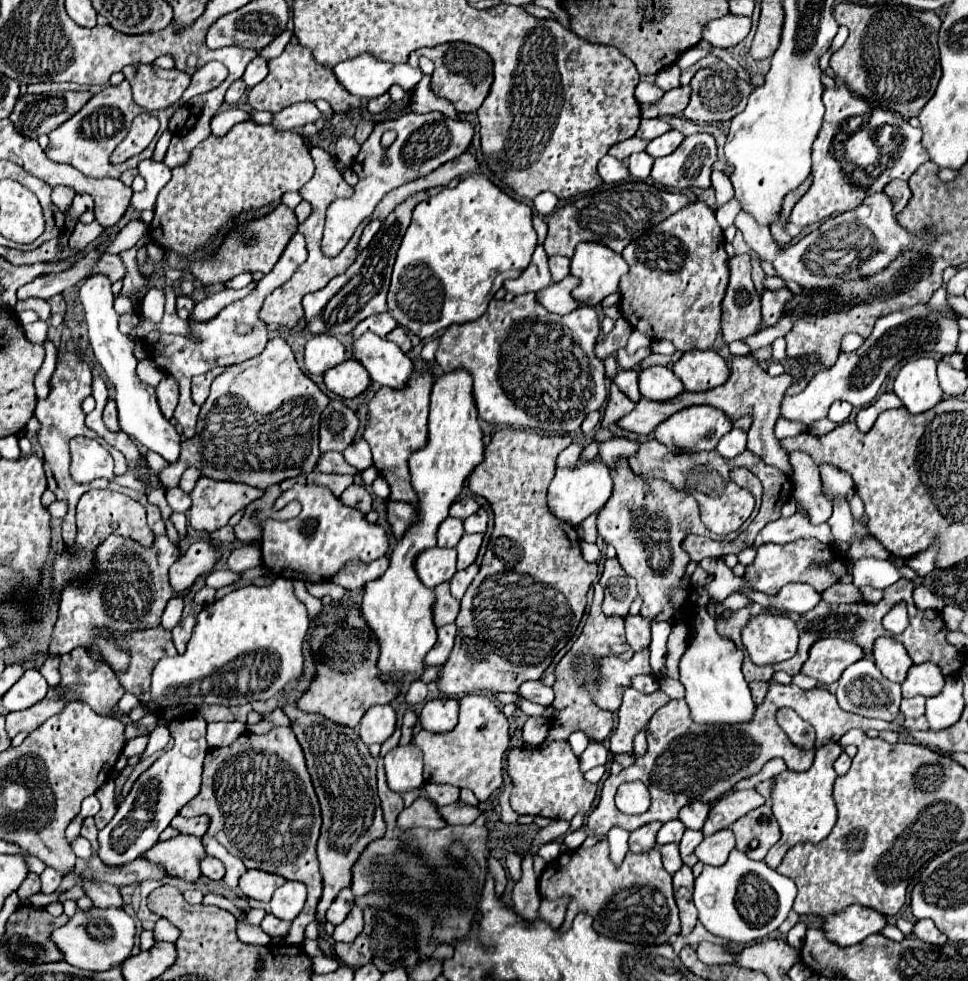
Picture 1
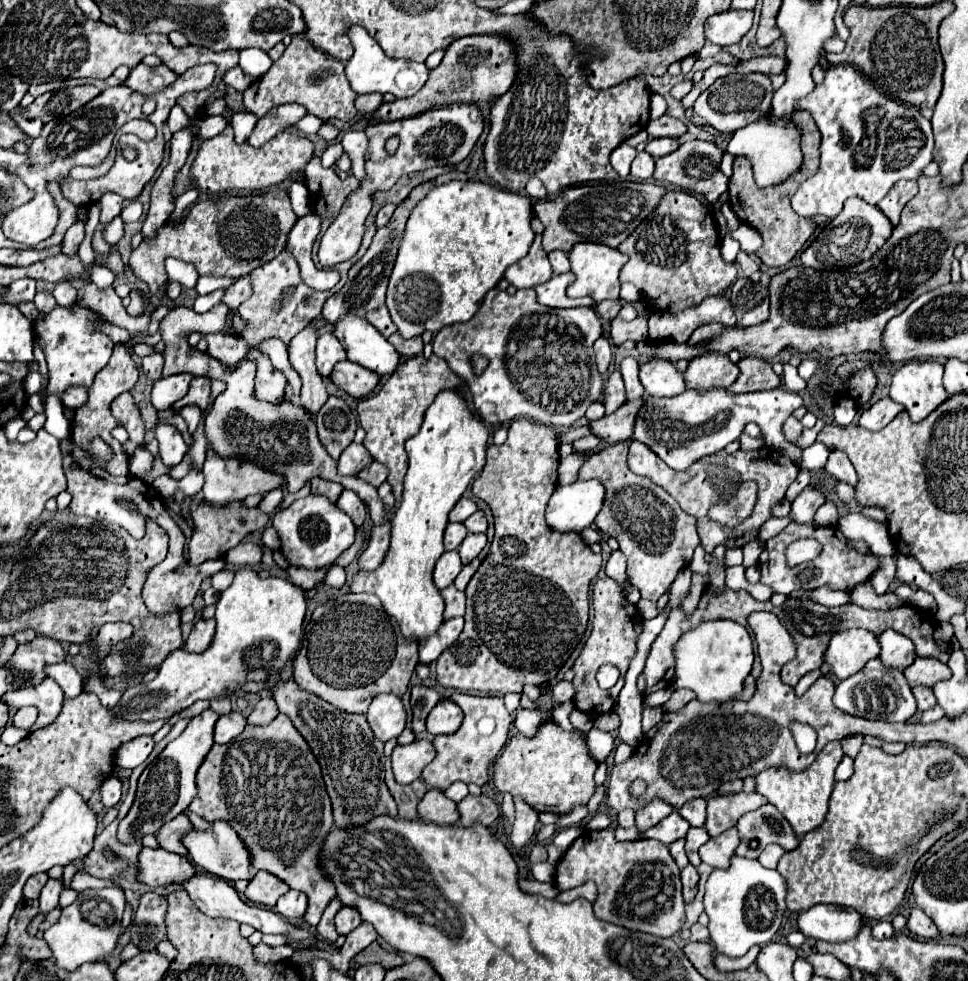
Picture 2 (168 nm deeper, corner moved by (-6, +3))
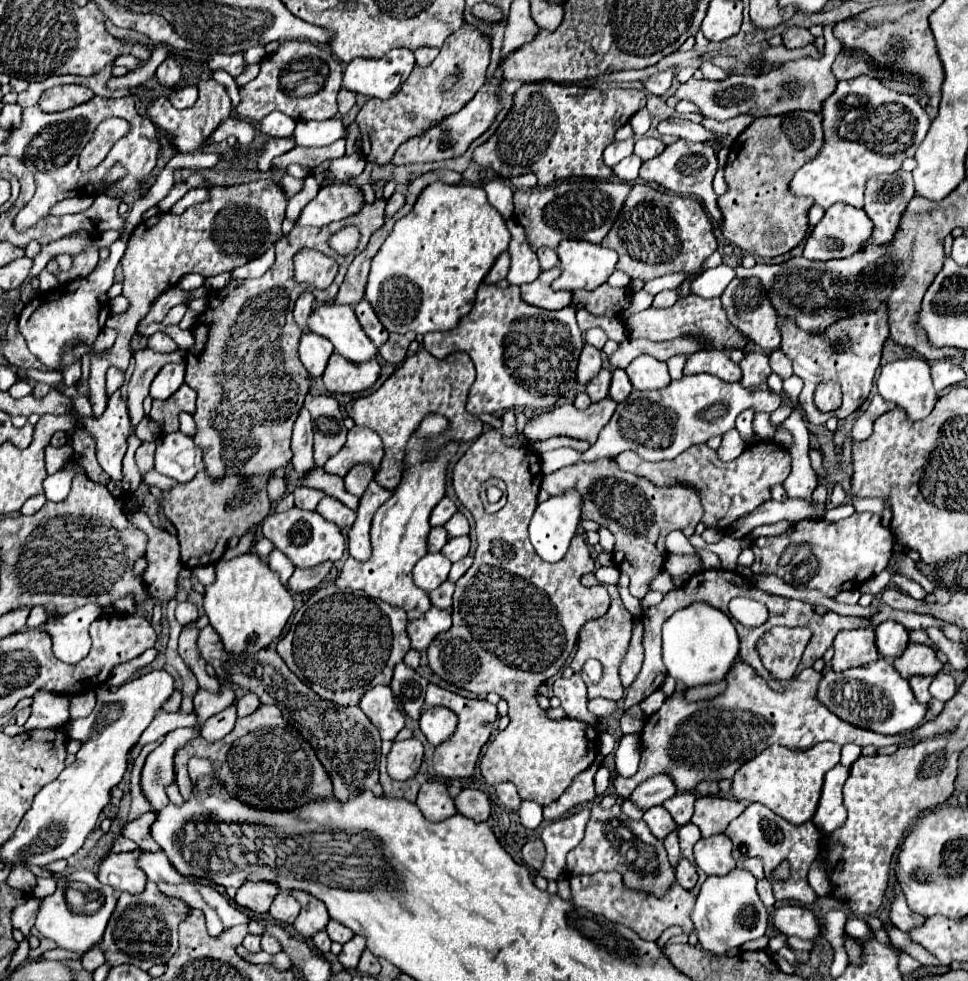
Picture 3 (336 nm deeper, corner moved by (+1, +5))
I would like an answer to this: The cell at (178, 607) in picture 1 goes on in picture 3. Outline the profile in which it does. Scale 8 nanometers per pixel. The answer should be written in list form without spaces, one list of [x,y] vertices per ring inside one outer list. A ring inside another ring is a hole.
[[[178,602],[176,606],[176,620],[186,626],[198,618],[198,608],[192,602]]]

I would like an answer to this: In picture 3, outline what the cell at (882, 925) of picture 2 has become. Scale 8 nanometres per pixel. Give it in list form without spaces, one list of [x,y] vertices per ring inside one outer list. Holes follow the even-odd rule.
[[[850,918],[848,922],[846,922],[846,934],[850,934],[850,938],[854,938],[854,940],[864,940],[868,934],[870,934],[870,928],[868,928],[868,924],[864,922],[864,920],[860,920],[860,918]]]

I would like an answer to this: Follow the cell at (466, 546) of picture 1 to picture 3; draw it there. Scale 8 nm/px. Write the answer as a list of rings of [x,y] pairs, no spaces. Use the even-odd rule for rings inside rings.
[[[458,536],[458,538],[450,538],[450,542],[446,542],[442,546],[442,554],[450,560],[450,562],[458,562],[460,558],[464,558],[470,550],[470,538],[468,536]]]

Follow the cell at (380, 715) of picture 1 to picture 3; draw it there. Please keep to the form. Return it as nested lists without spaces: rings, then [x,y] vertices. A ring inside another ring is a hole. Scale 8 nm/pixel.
[[[376,686],[362,696],[362,710],[378,726],[382,740],[394,740],[404,728],[406,718],[398,710],[392,690],[388,686]]]

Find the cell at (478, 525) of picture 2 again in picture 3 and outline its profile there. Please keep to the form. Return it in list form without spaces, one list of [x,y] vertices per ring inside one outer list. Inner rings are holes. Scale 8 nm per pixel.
[[[456,512],[446,524],[444,524],[444,530],[448,532],[448,536],[466,536],[468,534],[468,520],[462,512]]]

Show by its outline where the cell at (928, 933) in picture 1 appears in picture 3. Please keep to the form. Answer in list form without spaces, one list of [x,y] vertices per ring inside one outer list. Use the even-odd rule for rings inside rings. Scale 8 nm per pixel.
[[[896,894],[890,906],[890,922],[900,928],[902,932],[908,932],[914,926],[920,926],[924,922],[924,918],[920,914],[914,914],[908,910],[908,904],[904,900],[902,894]]]

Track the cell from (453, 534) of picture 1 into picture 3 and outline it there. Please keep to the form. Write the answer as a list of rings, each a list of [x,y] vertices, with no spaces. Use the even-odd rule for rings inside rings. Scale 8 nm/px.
[[[442,526],[432,528],[428,534],[428,552],[440,552],[440,548],[442,548],[442,544],[446,544],[446,540],[448,540],[448,534]]]

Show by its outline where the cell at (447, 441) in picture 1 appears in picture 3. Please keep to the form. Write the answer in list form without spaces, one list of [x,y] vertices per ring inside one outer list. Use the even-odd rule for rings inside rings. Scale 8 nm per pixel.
[[[430,416],[422,422],[414,438],[410,438],[410,450],[406,454],[406,472],[392,494],[392,498],[378,508],[372,520],[372,556],[366,562],[358,562],[354,558],[348,558],[344,562],[344,568],[340,576],[336,578],[338,588],[342,592],[363,591],[372,596],[386,600],[398,608],[402,608],[408,614],[408,620],[420,618],[432,604],[428,598],[428,592],[420,590],[412,580],[412,568],[414,564],[426,554],[426,536],[430,532],[430,512],[432,508],[444,498],[444,478],[446,468],[452,456],[458,452],[458,442],[446,444],[442,450],[438,450],[436,456],[426,458],[424,446],[430,438],[440,434],[448,424],[442,416]]]

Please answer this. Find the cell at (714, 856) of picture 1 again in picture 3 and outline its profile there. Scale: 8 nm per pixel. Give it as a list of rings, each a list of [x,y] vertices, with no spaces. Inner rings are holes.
[[[726,834],[702,838],[694,846],[696,866],[706,876],[724,876],[732,868],[736,868],[736,860],[732,858],[732,842]]]

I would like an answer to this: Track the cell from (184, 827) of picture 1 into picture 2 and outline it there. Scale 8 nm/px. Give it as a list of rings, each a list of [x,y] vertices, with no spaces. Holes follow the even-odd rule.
[[[179,814],[177,818],[173,818],[171,822],[163,824],[163,828],[157,832],[157,840],[161,844],[161,848],[187,856],[187,848],[183,846],[183,838],[193,830],[191,820],[187,818],[187,814]]]

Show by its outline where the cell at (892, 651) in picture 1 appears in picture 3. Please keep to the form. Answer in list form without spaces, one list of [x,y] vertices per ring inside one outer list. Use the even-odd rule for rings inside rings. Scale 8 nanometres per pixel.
[[[886,620],[876,628],[876,646],[882,658],[898,658],[908,646],[908,630],[894,620]]]

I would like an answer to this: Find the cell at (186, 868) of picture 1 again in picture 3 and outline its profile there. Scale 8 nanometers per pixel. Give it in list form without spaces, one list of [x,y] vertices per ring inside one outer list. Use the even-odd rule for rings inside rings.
[[[134,850],[122,854],[108,854],[102,860],[96,878],[118,892],[130,892],[130,894],[142,892],[146,886],[146,876],[142,874],[142,870],[134,866],[134,854],[138,852]]]

